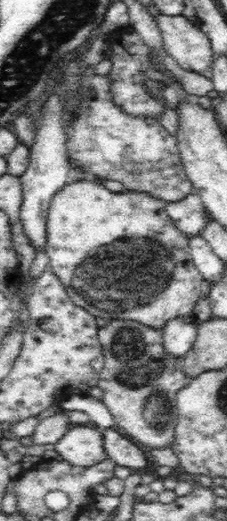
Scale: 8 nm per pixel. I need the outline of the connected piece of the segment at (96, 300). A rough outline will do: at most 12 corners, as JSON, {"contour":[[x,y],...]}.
{"contour":[[78,180],[47,268],[106,320],[162,329],[205,278],[167,202]]}

